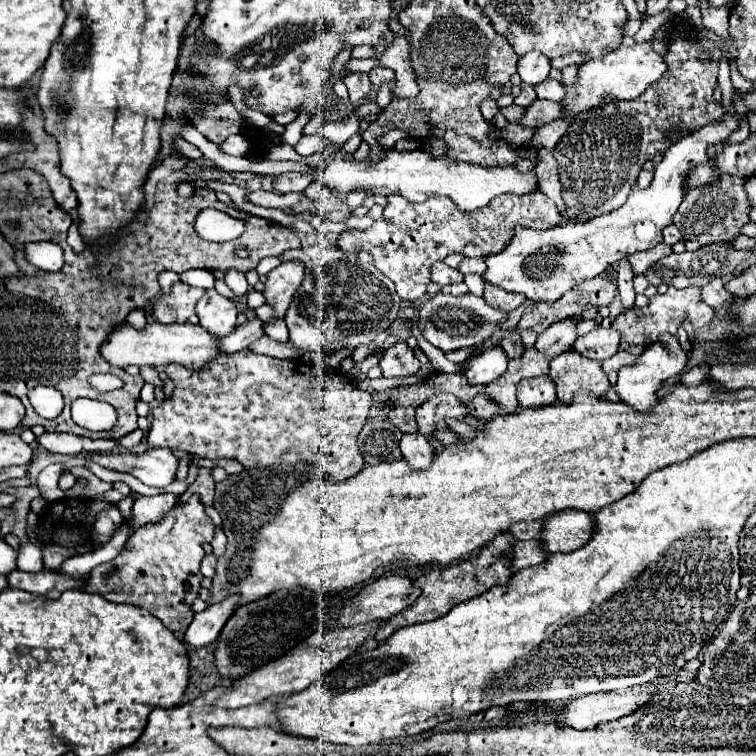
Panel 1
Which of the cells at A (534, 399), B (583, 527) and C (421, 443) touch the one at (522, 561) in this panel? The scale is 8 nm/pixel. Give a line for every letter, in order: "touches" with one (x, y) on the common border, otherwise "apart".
A: apart
B: touches (545, 545)
C: apart

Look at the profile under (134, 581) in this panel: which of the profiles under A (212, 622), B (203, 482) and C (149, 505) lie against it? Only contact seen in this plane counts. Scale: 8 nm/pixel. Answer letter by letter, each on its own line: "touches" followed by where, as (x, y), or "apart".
A: touches (191, 621)
B: touches (191, 497)
C: touches (153, 522)

